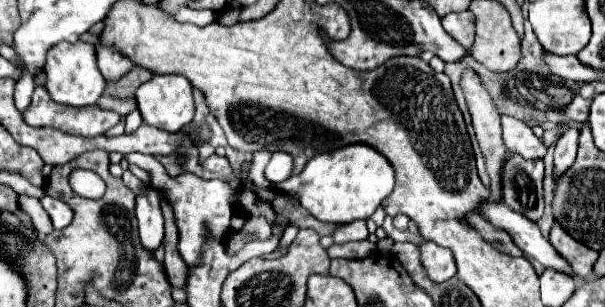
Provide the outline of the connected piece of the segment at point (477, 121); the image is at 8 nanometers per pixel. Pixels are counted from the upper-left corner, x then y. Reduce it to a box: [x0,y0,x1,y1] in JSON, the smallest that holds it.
[460,68,506,200]

